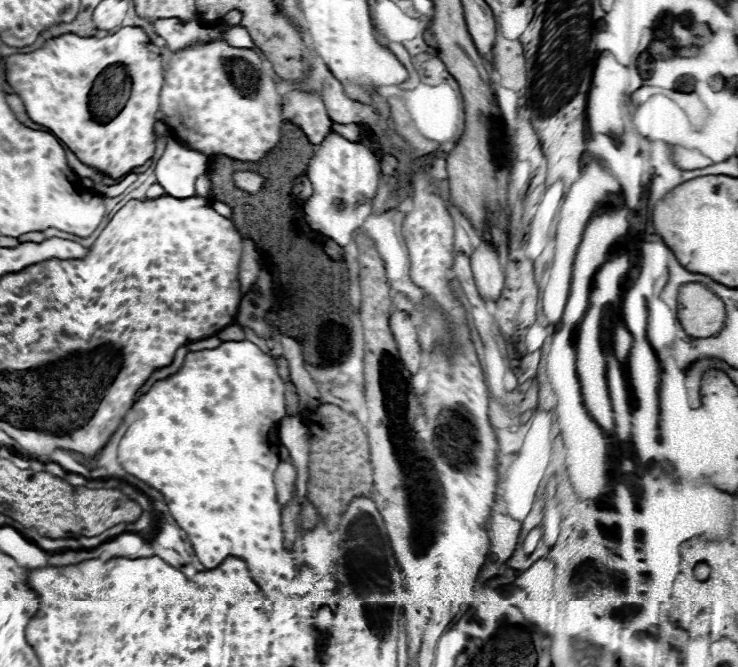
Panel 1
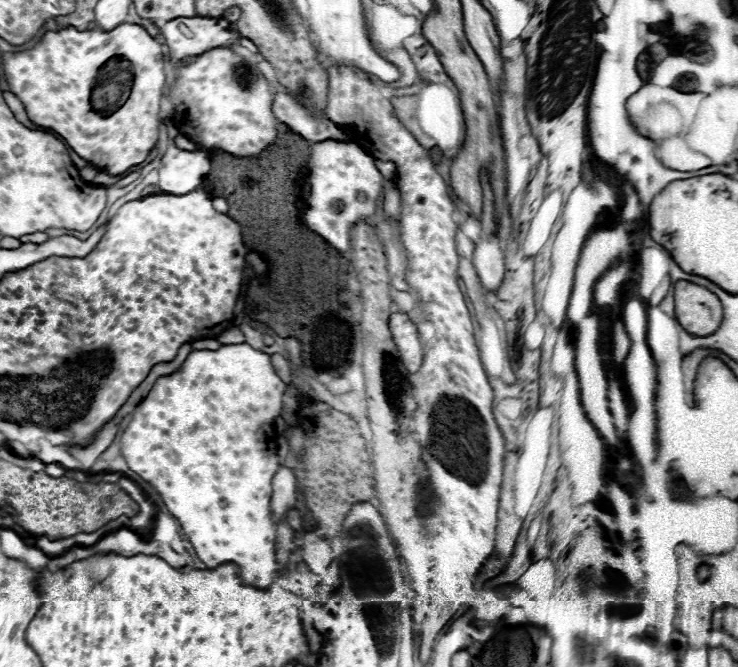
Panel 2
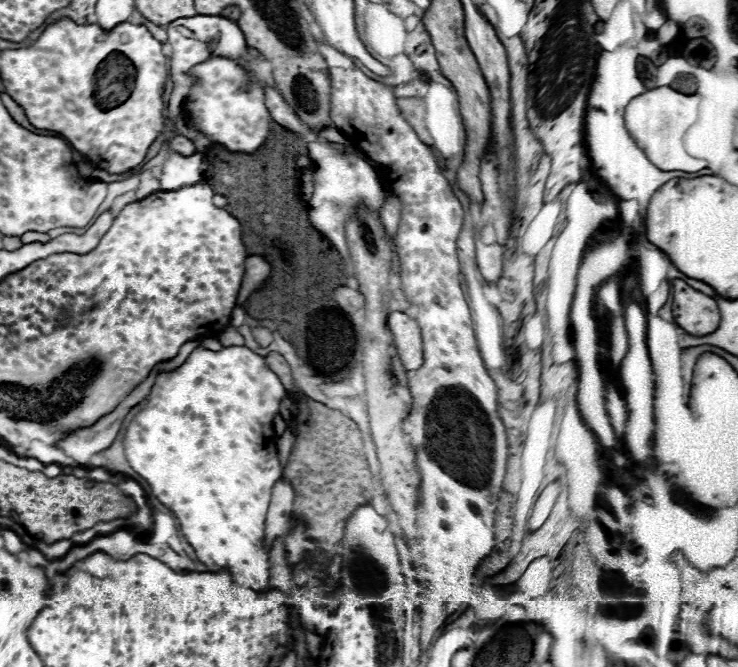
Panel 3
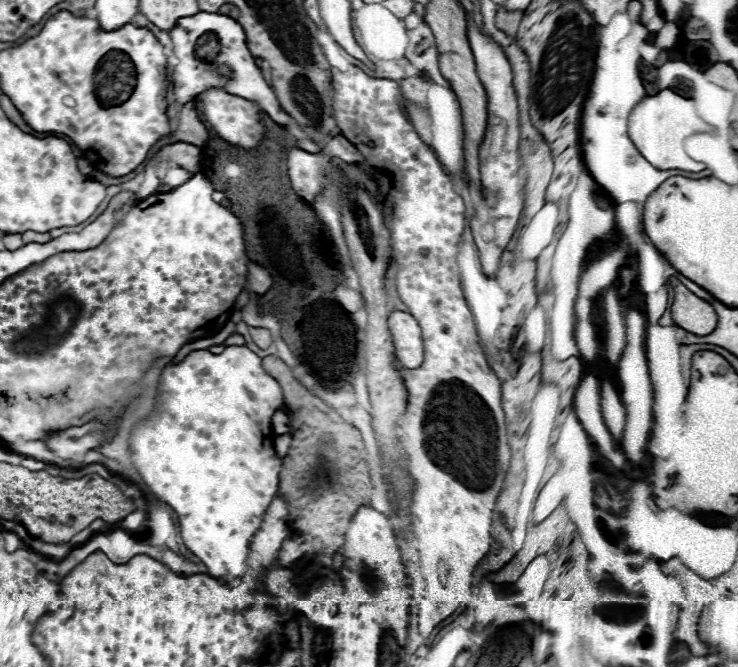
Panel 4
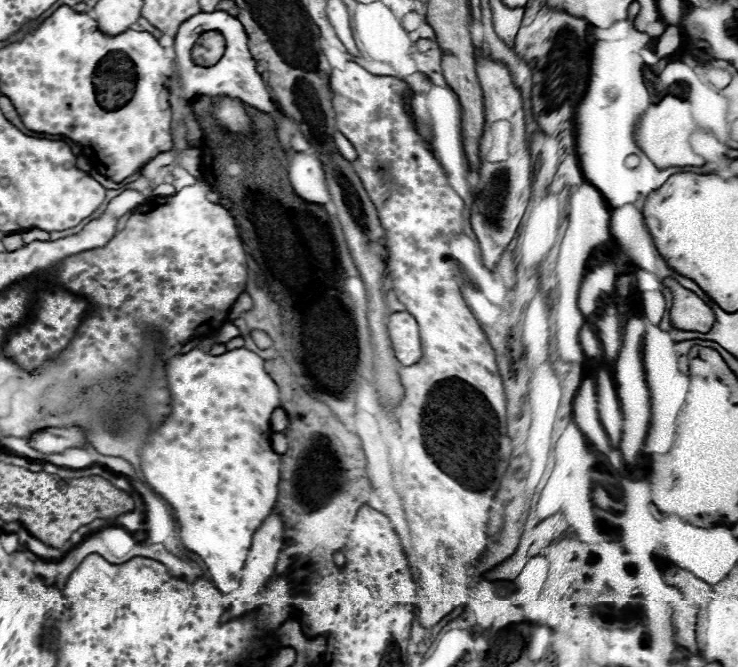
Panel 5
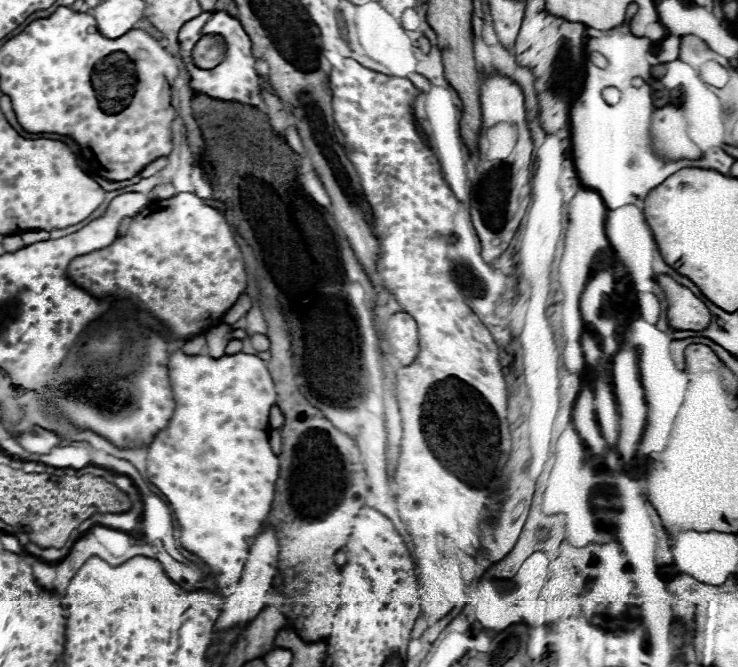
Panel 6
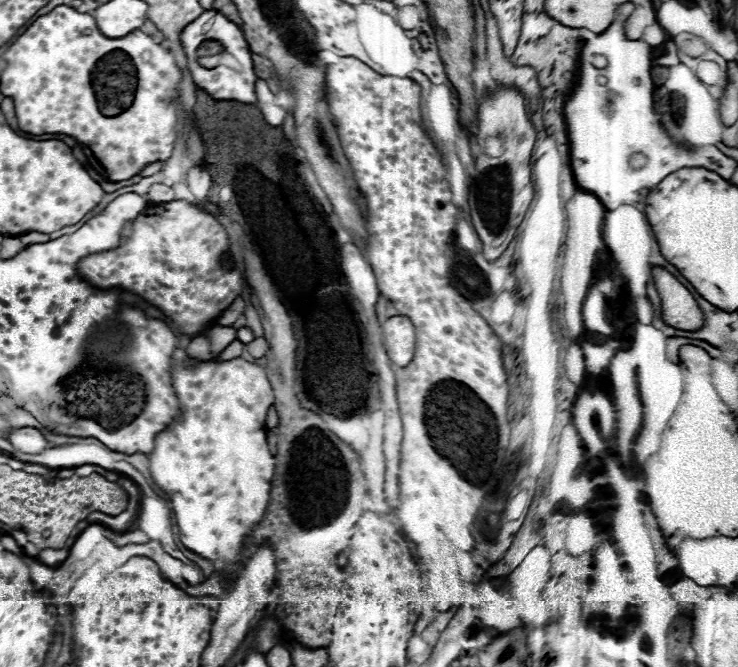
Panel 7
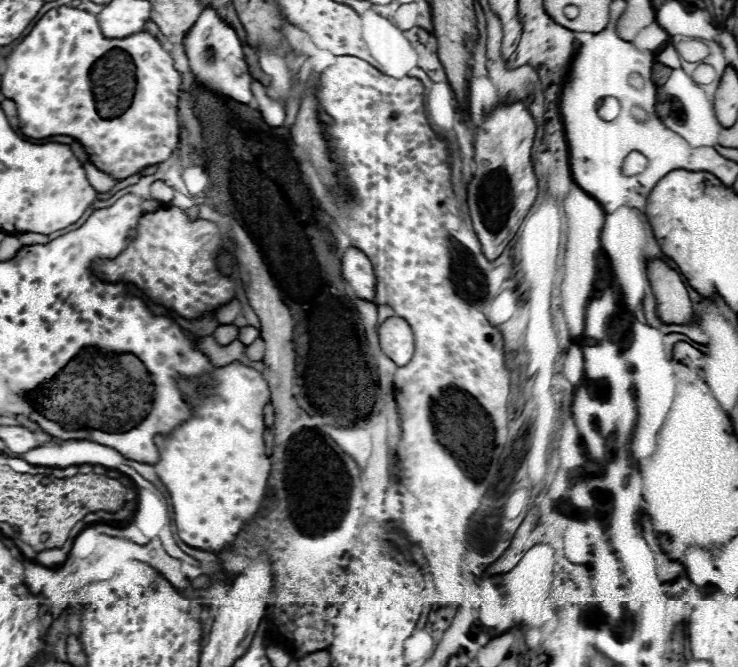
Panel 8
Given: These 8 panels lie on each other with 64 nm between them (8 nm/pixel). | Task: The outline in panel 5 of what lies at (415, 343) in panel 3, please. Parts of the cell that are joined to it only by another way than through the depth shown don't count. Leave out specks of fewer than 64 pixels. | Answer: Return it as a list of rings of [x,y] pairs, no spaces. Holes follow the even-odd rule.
[[[394,312],[388,318],[388,336],[394,348],[396,358],[404,366],[412,366],[420,360],[420,336],[418,336],[418,324],[408,312]]]

